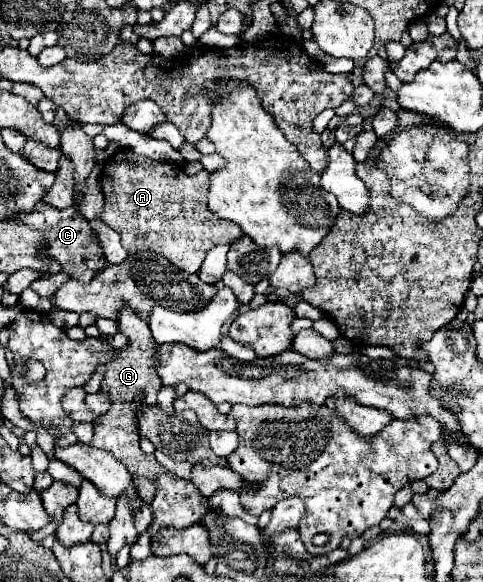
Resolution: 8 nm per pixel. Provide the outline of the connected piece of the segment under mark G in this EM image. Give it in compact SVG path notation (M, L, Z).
M123 307L119 311L117 327L119 327L119 333L127 335L129 341L123 349L113 349L113 359L105 363L107 371L105 371L105 377L103 377L103 383L101 383L101 391L107 393L109 399L113 399L113 405L103 415L103 419L95 423L95 435L93 435L91 445L97 447L97 449L111 451L121 463L125 463L129 473L135 477L139 497L149 503L149 499L153 499L153 479L165 469L157 463L157 459L153 455L147 455L147 453L141 451L135 415L141 411L141 405L155 403L157 393L161 389L161 381L157 379L157 375L153 371L153 357L151 357L155 341L151 337L147 321L143 321L129 307Z

